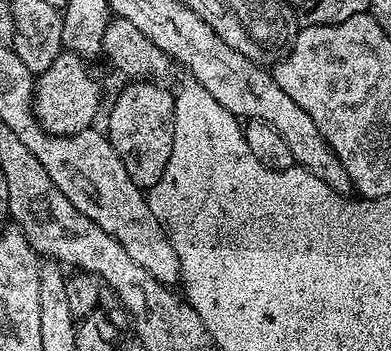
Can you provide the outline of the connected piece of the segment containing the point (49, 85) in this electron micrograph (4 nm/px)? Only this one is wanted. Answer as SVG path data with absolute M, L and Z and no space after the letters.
M62 50L62 53L43 74L36 76L33 84L33 115L37 124L48 135L74 135L90 130L101 107L101 83L89 72L82 56Z

